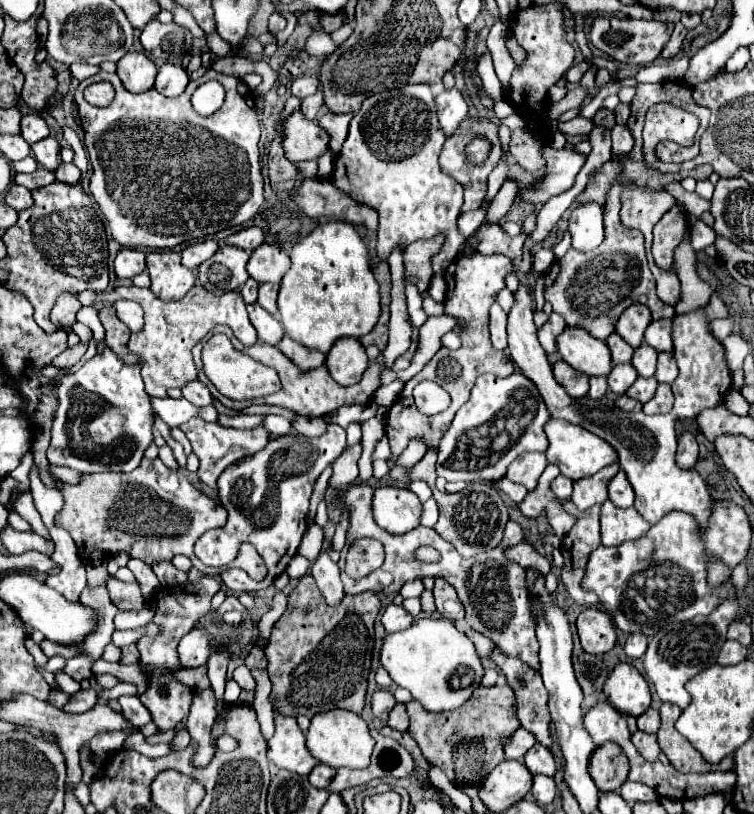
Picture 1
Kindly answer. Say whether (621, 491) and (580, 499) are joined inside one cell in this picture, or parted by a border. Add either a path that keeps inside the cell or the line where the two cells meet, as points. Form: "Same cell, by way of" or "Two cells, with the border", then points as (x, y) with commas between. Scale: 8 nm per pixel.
Two cells, with the border (608, 499), (609, 482), (618, 474), (618, 471), (620, 469)

